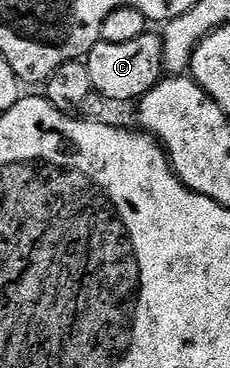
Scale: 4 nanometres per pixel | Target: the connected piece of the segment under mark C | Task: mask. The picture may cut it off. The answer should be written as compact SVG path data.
M146 32L138 36L138 40L129 40L126 44L110 44L100 42L88 53L86 59L88 71L90 72L90 84L97 95L101 94L104 98L109 98L112 102L132 102L144 97L146 92L150 92L162 81L164 68L164 39L159 33Z

